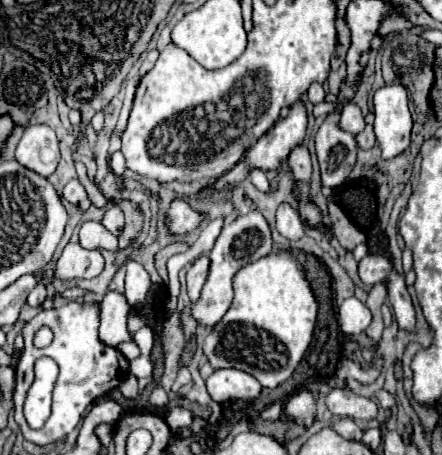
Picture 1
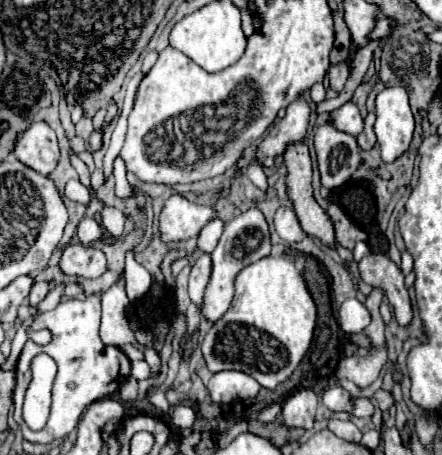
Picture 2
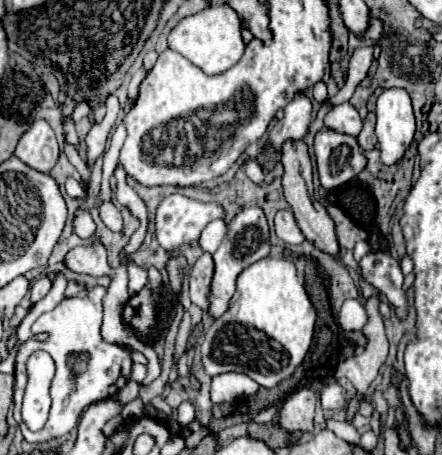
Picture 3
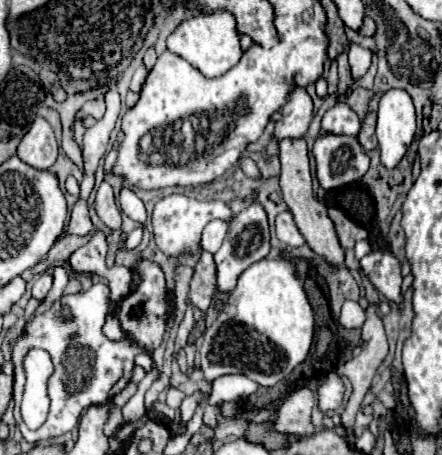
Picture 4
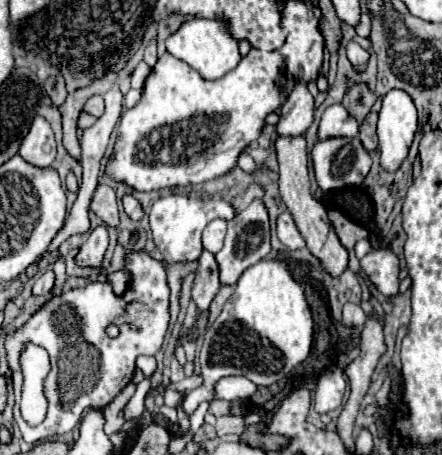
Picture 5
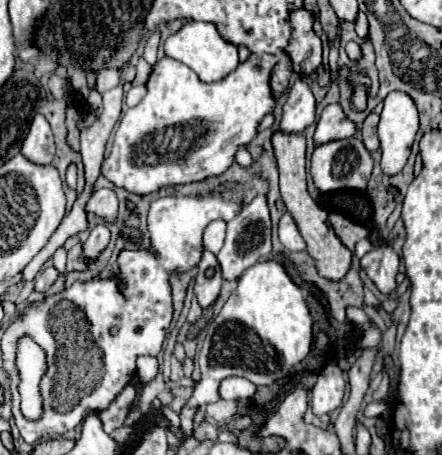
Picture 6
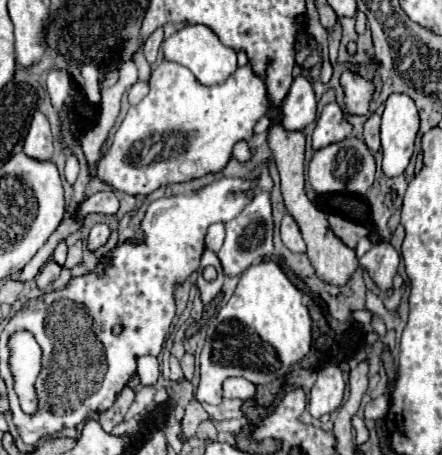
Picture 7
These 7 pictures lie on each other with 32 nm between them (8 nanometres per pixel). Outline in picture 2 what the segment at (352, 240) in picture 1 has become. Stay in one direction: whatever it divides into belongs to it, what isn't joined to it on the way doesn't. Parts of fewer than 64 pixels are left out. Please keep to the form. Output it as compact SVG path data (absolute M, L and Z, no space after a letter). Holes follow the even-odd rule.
M330 204L326 212L328 212L328 216L330 216L332 222L334 222L334 228L336 228L336 240L338 240L340 246L352 250L356 242L368 238L366 232L360 230L360 228L356 228L356 226L348 220L348 216L346 216L336 204Z

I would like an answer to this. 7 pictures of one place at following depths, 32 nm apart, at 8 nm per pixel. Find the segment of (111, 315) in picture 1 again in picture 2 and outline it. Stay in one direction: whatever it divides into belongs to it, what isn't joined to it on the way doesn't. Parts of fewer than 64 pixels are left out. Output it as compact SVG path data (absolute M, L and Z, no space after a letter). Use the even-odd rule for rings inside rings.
M122 274L102 296L100 338L104 340L104 344L116 344L116 346L132 344L134 348L144 352L146 360L152 364L156 352L154 350L148 352L144 346L140 346L134 336L134 330L130 330L130 326L128 326L128 320L124 320L124 308L128 308L128 304L130 304L130 300L126 296L124 274Z

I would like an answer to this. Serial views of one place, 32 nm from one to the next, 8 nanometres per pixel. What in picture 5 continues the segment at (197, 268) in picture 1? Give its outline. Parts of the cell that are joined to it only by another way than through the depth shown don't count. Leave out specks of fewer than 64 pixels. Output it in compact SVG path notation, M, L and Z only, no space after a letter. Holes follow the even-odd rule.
M204 250L198 260L198 272L196 272L194 286L192 286L192 298L200 310L208 310L218 290L220 290L220 278L218 278L216 258L212 252Z

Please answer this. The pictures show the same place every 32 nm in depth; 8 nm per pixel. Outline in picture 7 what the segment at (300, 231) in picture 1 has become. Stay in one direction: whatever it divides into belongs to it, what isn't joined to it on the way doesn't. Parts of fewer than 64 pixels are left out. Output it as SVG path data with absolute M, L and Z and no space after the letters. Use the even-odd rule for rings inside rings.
M286 214L284 220L282 220L282 226L280 226L280 236L282 236L282 242L288 250L292 252L306 252L306 244L302 240L302 234L300 234L300 228L296 224L296 220Z

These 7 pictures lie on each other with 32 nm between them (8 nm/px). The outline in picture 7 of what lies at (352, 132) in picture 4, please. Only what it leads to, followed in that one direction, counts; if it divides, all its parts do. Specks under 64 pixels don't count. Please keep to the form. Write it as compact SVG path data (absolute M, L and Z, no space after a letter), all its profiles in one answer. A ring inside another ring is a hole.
M336 102L326 104L322 114L316 120L316 128L312 134L314 152L328 146L328 144L344 140L350 134L350 130L352 130L352 126L346 122L342 108Z

